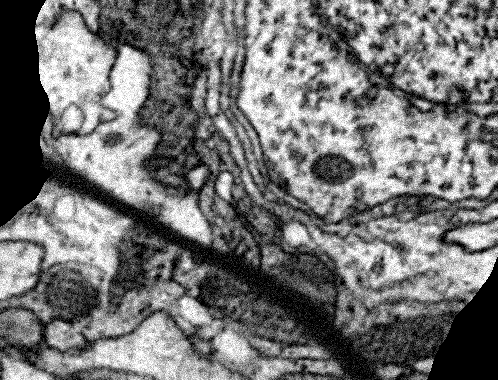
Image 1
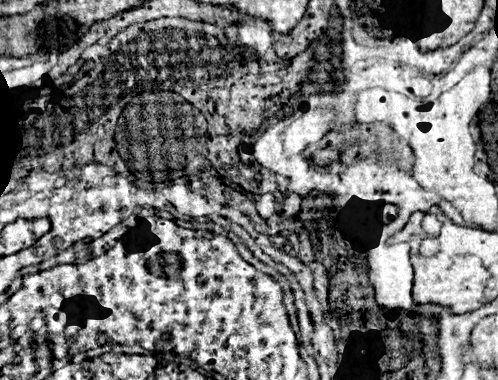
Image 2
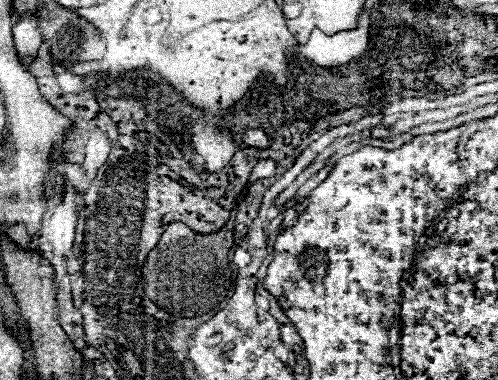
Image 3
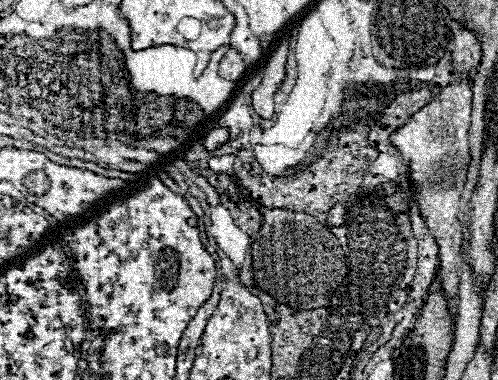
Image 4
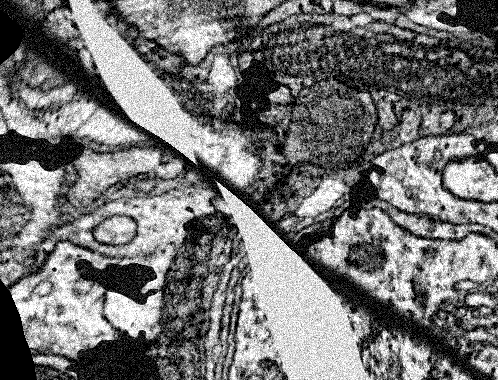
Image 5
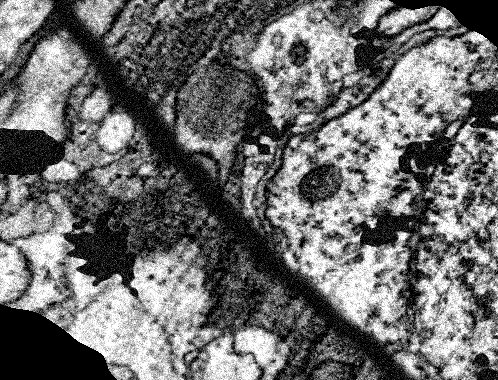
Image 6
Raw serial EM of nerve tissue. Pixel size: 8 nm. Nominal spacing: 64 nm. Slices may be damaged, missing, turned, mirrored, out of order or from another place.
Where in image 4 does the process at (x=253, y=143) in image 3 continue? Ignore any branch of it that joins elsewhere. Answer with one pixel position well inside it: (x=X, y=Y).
(x=218, y=137)

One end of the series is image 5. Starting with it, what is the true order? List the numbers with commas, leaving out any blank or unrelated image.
5, 4, 2, 1, 3, 6

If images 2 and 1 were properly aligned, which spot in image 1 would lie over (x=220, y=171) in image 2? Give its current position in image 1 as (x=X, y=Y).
(x=252, y=240)

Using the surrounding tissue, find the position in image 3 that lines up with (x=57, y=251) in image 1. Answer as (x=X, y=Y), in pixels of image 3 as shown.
(x=113, y=19)

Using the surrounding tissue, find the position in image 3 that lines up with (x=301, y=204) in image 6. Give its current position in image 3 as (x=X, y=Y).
(x=308, y=232)

